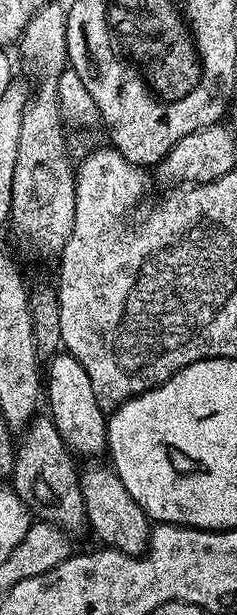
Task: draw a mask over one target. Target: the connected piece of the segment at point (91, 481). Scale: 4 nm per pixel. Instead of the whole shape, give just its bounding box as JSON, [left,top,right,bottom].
[80,467,150,556]

